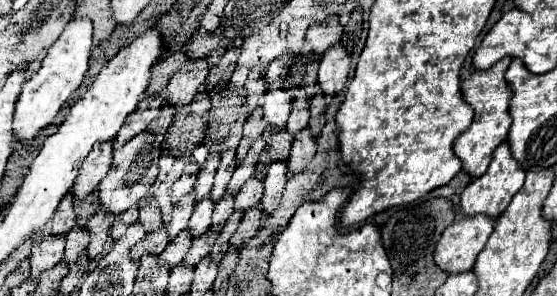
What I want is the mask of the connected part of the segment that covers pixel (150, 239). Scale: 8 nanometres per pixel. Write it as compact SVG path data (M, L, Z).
M162 225L158 231L152 231L148 233L142 241L138 241L134 247L132 247L132 257L134 259L140 259L142 253L150 251L150 253L162 253L162 249L168 245L170 237L168 237L168 231L166 231L168 225Z

